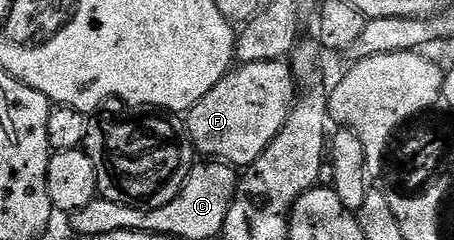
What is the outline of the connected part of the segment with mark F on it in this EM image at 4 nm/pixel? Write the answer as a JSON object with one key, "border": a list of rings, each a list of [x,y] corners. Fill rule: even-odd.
{"border":[[[285,61],[238,64],[230,73],[223,76],[220,84],[216,84],[216,88],[208,92],[208,96],[204,96],[204,100],[197,102],[188,111],[184,118],[186,131],[189,132],[195,151],[199,155],[210,160],[228,162],[235,168],[245,168],[252,165],[266,151],[272,140],[276,140],[280,128],[284,128],[288,120],[295,101],[294,71]]]}

